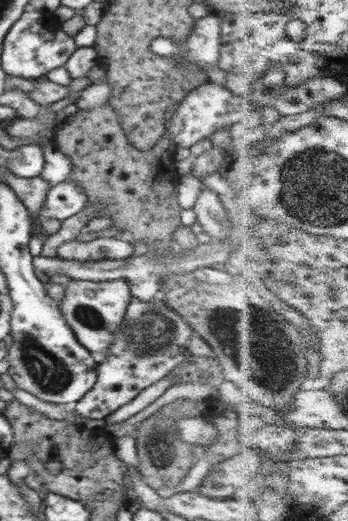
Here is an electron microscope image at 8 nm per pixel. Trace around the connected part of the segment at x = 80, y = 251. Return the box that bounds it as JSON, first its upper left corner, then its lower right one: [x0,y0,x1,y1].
[57,238,134,264]

